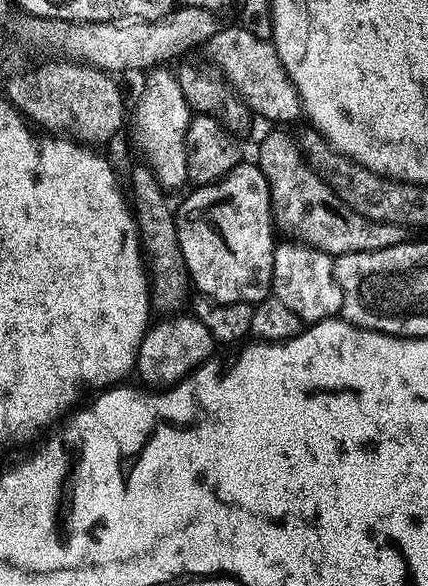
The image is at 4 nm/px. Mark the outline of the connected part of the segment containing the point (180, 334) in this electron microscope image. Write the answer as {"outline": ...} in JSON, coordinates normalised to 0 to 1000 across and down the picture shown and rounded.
{"outline":[[[402,539],[390,546],[357,555],[339,570],[327,599],[318,609],[315,637],[346,662],[390,662],[428,652],[446,640],[449,633],[463,630],[474,618],[498,609],[495,596],[507,596],[509,585],[495,578],[491,560],[472,553],[456,539]]]}

